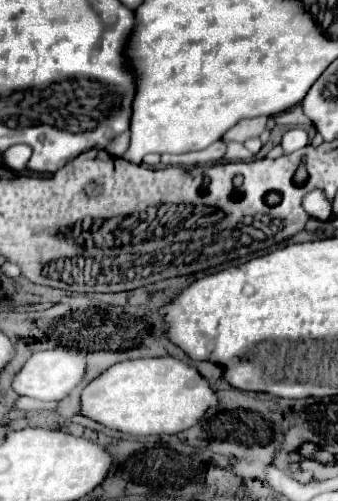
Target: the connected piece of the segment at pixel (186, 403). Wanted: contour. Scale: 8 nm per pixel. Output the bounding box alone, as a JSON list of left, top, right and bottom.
[81,357,217,437]

